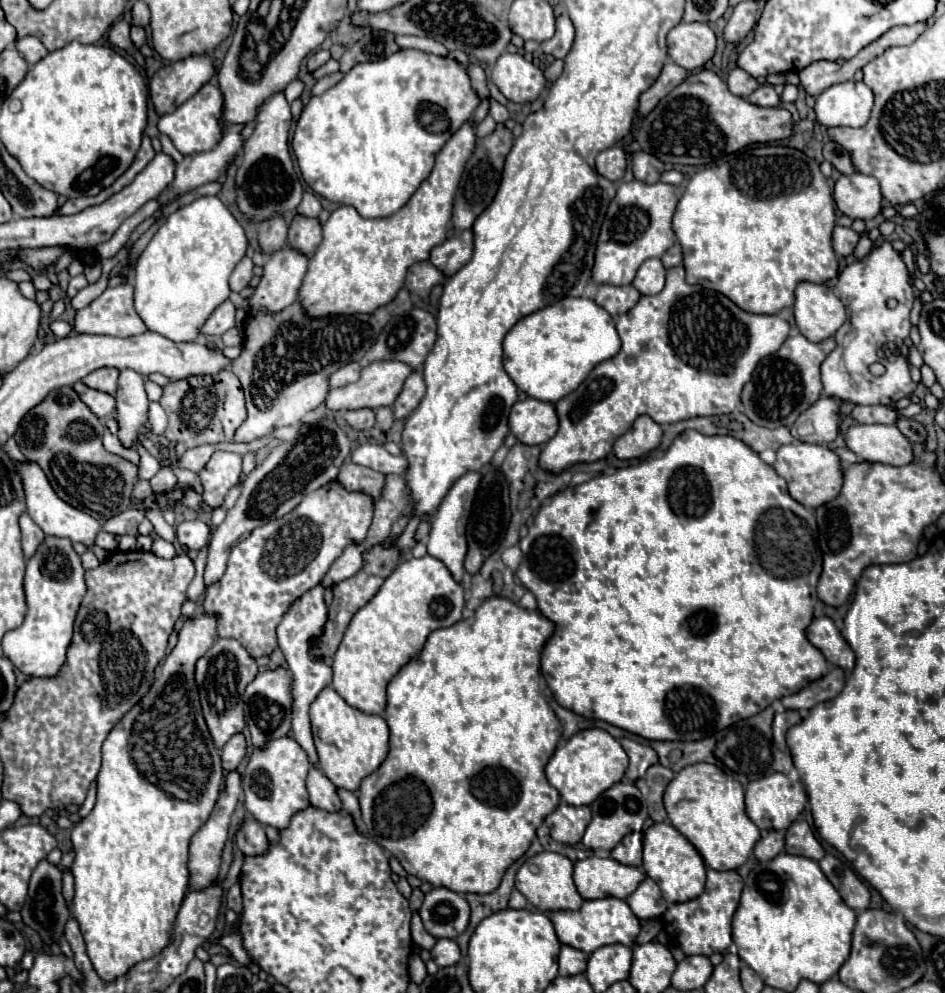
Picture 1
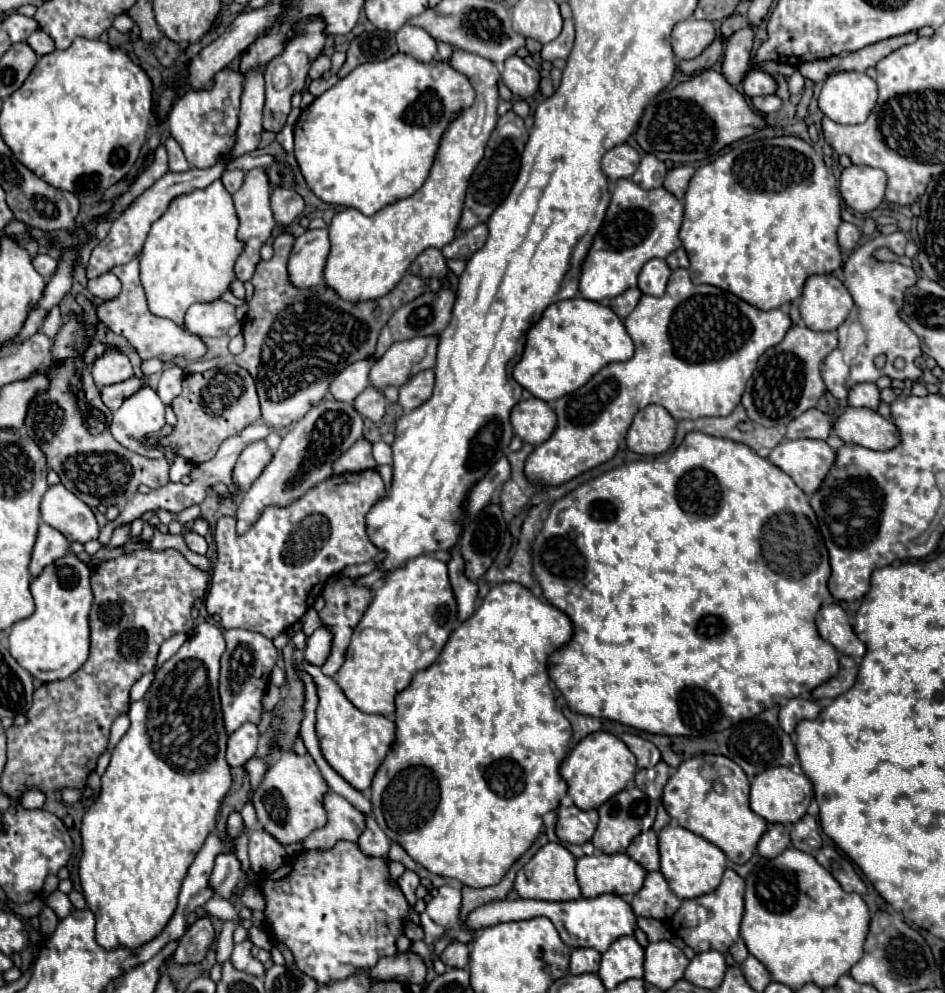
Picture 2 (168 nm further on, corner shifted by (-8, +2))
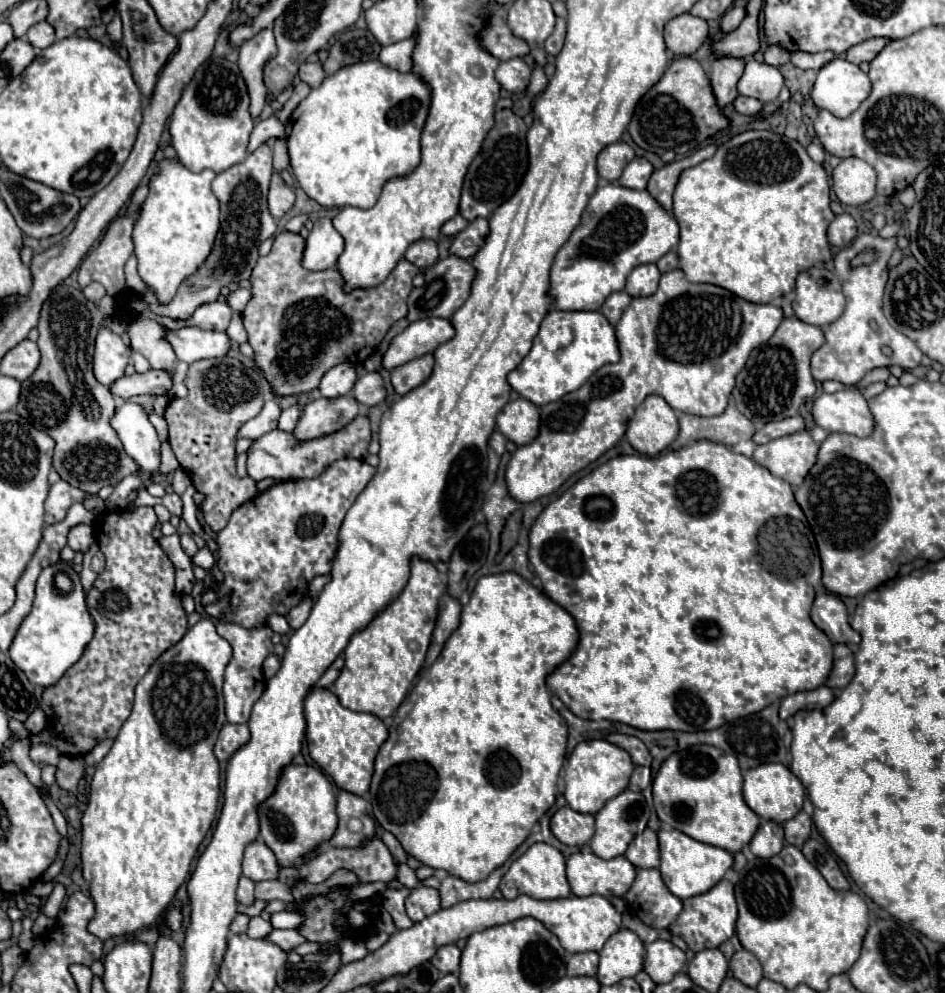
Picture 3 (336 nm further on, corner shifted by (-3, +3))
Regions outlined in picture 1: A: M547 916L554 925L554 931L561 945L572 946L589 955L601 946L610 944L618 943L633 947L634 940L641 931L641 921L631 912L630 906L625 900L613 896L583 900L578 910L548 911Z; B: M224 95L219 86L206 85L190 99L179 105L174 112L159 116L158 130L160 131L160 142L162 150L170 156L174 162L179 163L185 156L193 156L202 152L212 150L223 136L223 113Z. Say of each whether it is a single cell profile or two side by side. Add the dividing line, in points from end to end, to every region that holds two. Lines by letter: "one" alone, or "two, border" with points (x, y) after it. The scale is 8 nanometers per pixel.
A: one
B: two, border (160, 133), (163, 133), (171, 141), (182, 157)

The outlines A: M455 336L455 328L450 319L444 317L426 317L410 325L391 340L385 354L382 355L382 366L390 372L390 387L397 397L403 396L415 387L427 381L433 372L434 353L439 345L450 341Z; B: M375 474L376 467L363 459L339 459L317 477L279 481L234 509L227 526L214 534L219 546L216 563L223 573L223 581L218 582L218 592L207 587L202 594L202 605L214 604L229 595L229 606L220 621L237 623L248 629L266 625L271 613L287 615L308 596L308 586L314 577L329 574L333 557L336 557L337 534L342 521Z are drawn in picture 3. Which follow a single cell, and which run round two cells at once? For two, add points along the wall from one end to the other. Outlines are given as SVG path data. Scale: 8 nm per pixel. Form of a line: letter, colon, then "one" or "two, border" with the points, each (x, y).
A: two, border (431, 353), (427, 352), (407, 360), (393, 368), (390, 372)
B: one

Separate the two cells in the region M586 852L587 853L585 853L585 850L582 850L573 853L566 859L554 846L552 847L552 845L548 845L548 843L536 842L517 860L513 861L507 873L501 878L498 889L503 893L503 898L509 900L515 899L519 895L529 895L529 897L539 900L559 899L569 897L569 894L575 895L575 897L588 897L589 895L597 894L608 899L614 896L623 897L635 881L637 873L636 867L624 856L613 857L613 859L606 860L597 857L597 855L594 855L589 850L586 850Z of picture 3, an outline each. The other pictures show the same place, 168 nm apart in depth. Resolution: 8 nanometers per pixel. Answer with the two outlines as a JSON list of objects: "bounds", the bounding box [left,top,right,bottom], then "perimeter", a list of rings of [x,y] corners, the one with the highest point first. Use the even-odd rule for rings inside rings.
[{"bounds":[498,842,570,900],"perimeter":[[[536,842],[523,855],[513,861],[507,873],[501,878],[498,888],[504,899],[515,899],[519,895],[529,895],[533,899],[550,900],[569,897],[570,885],[566,876],[566,857],[548,843]]]},{"bounds":[566,850,636,899],"perimeter":[[[582,850],[573,853],[566,859],[566,876],[571,894],[575,897],[588,897],[597,894],[608,899],[614,896],[623,897],[635,881],[636,867],[624,856],[606,860],[597,857],[589,850],[586,850],[586,852]]]}]

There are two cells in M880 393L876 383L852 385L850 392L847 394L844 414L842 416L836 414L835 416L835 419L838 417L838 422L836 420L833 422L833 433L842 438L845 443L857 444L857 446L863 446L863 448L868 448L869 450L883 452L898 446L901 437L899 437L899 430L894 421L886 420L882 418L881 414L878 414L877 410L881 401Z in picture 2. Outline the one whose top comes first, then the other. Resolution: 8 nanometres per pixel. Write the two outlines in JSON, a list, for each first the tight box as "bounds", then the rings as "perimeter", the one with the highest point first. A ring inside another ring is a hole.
[{"bounds":[845,383,880,411],"perimeter":[[[857,383],[852,385],[845,404],[877,411],[880,407],[880,393],[876,383]]]},{"bounds":[833,405,901,452],"perimeter":[[[846,405],[844,408],[846,410],[842,416],[838,414],[835,416],[835,419],[838,417],[838,422],[836,420],[833,422],[833,433],[842,438],[845,443],[857,444],[857,446],[880,452],[892,450],[900,443],[901,437],[899,437],[899,430],[894,421],[886,420],[881,414],[878,414],[878,411],[865,407],[853,408],[853,406]]]}]

